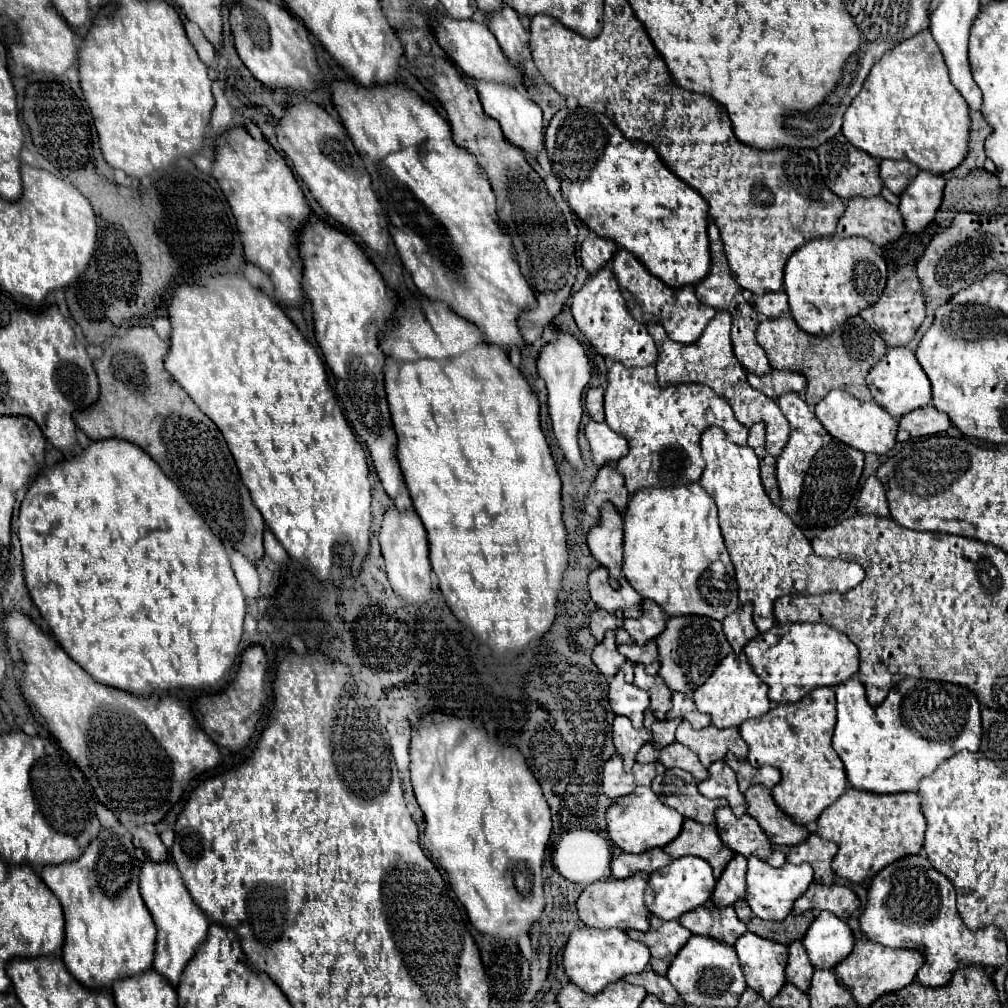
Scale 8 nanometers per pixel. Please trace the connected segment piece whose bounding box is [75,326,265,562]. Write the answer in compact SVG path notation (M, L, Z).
M135 326L123 336L115 336L105 346L101 360L95 360L101 384L97 406L77 412L75 424L89 440L119 438L145 450L165 476L177 484L215 536L251 562L259 562L263 558L265 522L239 478L221 432L163 368L167 350L167 342L149 326Z

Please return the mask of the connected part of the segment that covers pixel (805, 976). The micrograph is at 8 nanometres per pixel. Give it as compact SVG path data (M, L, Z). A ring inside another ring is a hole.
M797 940L789 946L789 964L787 964L787 982L795 984L803 992L807 992L813 976L813 966L805 952L805 946Z

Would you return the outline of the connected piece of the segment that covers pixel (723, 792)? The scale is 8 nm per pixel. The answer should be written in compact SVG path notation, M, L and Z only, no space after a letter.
M723 760L709 766L709 778L699 784L699 792L707 798L727 798L735 816L743 816L747 812L747 800L737 788L735 772Z

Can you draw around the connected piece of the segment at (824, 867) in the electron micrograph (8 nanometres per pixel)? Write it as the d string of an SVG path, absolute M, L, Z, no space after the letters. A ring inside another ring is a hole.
M811 834L803 844L781 848L787 854L787 862L803 864L809 862L815 870L815 882L831 886L833 884L833 868L831 862L837 854L837 844Z

